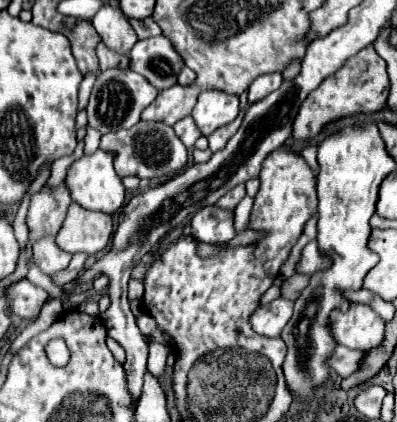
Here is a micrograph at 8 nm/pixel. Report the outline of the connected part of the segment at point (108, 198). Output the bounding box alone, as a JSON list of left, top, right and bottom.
[66,150,124,214]

